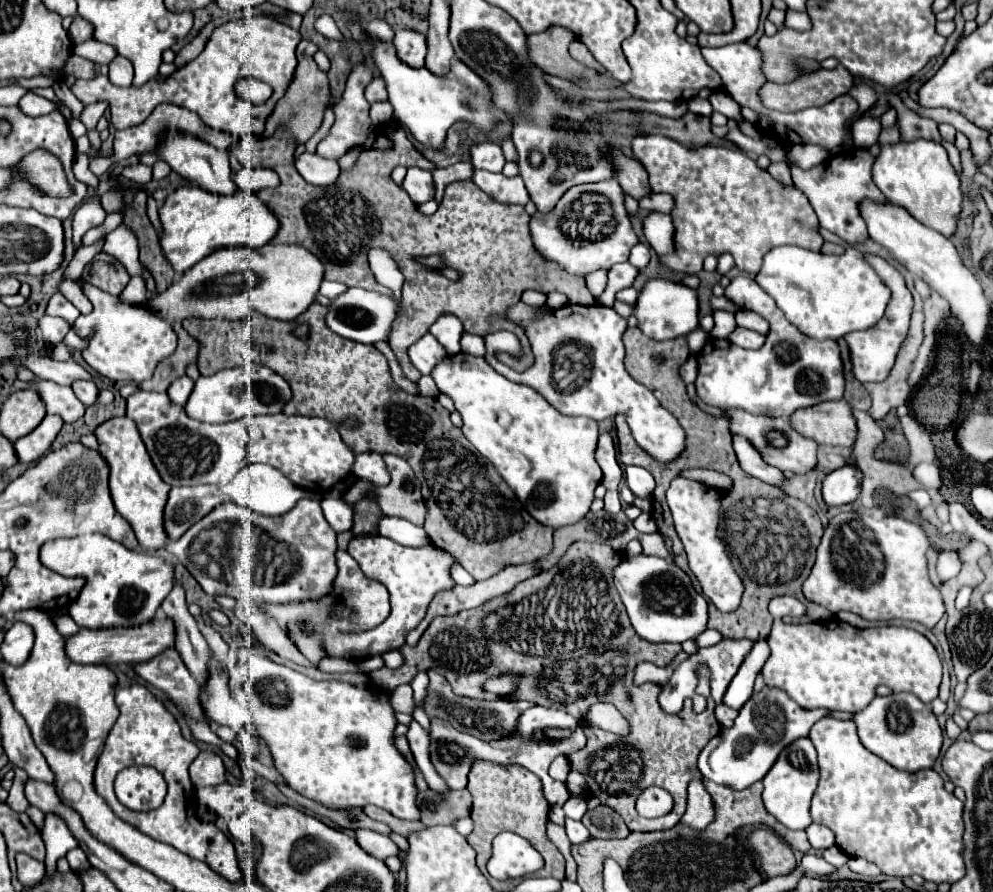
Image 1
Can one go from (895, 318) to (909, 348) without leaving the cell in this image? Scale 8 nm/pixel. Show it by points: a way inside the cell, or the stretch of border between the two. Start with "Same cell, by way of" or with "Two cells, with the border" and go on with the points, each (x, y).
Two cells, with the border (864, 384), (867, 382), (880, 382), (888, 377), (894, 366), (896, 355), (908, 334), (913, 311)

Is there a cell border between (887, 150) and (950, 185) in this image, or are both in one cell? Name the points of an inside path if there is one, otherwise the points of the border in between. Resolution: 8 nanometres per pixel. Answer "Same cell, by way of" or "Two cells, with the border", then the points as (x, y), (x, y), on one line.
Same cell, by way of (896, 175), (933, 182)

